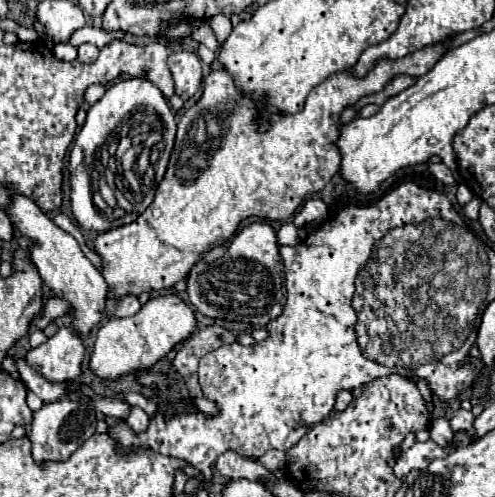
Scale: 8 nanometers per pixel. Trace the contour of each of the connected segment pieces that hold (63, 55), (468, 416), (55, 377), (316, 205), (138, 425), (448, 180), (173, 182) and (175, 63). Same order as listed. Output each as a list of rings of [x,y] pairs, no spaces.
[[[60,43],[54,47],[54,55],[60,61],[74,61],[76,59],[76,49],[70,43]]]
[[[466,409],[454,411],[454,417],[450,419],[452,431],[468,431],[472,427],[472,423],[474,423],[474,415],[470,411],[466,411]]]
[[[60,327],[46,343],[26,355],[28,365],[48,381],[68,381],[80,375],[86,347],[74,327]]]
[[[310,199],[310,201],[304,203],[302,211],[294,217],[292,223],[294,223],[298,229],[304,229],[308,223],[312,223],[312,221],[324,221],[326,217],[328,217],[328,209],[326,209],[324,201],[320,201],[320,199]]]
[[[130,407],[130,415],[124,419],[128,427],[132,427],[134,431],[146,431],[150,417],[140,409],[140,407]]]
[[[428,163],[428,171],[438,179],[438,181],[442,181],[444,185],[454,185],[456,181],[454,181],[454,177],[452,177],[452,173],[450,173],[450,169],[444,165],[444,163]]]
[[[438,43],[398,61],[382,59],[364,79],[354,79],[352,75],[348,75],[348,71],[340,71],[326,83],[312,89],[312,95],[308,95],[300,113],[272,115],[270,129],[266,133],[256,133],[256,111],[250,99],[240,97],[240,93],[234,89],[232,77],[222,69],[212,71],[204,79],[204,93],[200,101],[190,107],[178,121],[176,145],[170,155],[166,175],[156,189],[152,205],[130,225],[100,233],[92,243],[94,253],[102,259],[100,273],[108,283],[108,299],[124,299],[126,295],[138,297],[140,293],[158,293],[172,289],[212,247],[226,243],[236,233],[240,221],[248,217],[272,221],[290,219],[304,203],[304,199],[310,193],[324,189],[324,185],[338,171],[338,153],[334,153],[334,137],[338,137],[338,113],[342,113],[346,105],[356,103],[360,97],[382,91],[386,83],[398,73],[408,73],[414,77],[426,75],[444,53],[446,47]]]
[[[174,49],[168,57],[168,69],[174,79],[176,95],[182,97],[184,101],[190,99],[202,83],[200,57],[196,53],[190,53],[184,49]]]

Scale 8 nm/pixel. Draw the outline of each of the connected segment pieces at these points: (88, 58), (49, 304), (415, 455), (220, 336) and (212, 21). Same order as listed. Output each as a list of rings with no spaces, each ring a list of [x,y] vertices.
[[[80,45],[78,47],[78,61],[82,63],[94,63],[100,55],[100,49],[96,45]]]
[[[50,295],[50,297],[44,301],[42,315],[40,315],[40,319],[36,321],[36,327],[44,330],[44,327],[46,327],[50,321],[54,321],[54,319],[58,319],[58,317],[70,313],[70,311],[72,311],[72,305],[70,305],[66,299],[56,297],[56,295]]]
[[[434,441],[426,443],[414,443],[394,465],[394,475],[398,479],[406,477],[414,469],[426,469],[434,459],[442,459],[448,455],[448,449],[438,447]]]
[[[212,325],[212,327],[206,327],[202,331],[196,331],[192,333],[184,343],[182,347],[178,349],[172,365],[176,369],[176,373],[182,377],[182,381],[186,383],[190,395],[194,397],[196,401],[196,407],[200,411],[204,411],[206,415],[214,415],[218,413],[216,405],[212,401],[206,401],[202,397],[202,391],[200,391],[200,385],[198,385],[198,361],[210,353],[212,349],[218,349],[220,345],[226,345],[226,343],[234,343],[236,341],[236,335],[218,327],[218,325]]]
[[[216,15],[216,17],[210,17],[206,19],[208,25],[212,27],[212,31],[216,33],[216,39],[222,43],[226,41],[226,37],[230,35],[230,29],[232,29],[232,23],[230,23],[230,17],[228,15]]]

